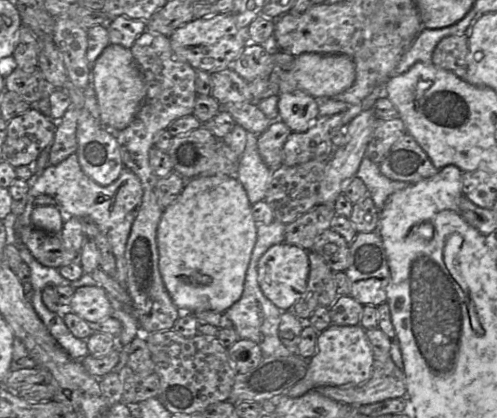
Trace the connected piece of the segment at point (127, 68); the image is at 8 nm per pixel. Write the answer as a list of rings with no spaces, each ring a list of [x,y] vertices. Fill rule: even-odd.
[[[109,44],[91,66],[91,82],[100,110],[101,124],[112,131],[126,128],[140,110],[146,95],[143,76],[130,48]]]

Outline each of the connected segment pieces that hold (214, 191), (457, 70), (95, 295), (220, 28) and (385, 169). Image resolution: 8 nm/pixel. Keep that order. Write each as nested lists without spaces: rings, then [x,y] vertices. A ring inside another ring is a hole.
[[[197,176],[186,181],[179,197],[164,208],[157,230],[159,270],[179,316],[183,311],[225,312],[237,302],[244,289],[245,276],[257,239],[255,221],[247,192],[237,177]]]
[[[467,35],[446,36],[436,45],[432,54],[432,63],[437,67],[453,72],[456,76],[465,80],[468,53]]]
[[[102,286],[75,288],[67,310],[71,310],[87,322],[97,322],[112,314],[110,297]]]
[[[217,13],[193,19],[177,28],[169,39],[177,60],[212,74],[227,68],[242,54],[248,45],[249,31],[248,27],[238,27],[232,13]]]
[[[405,133],[391,146],[379,167],[386,177],[408,183],[430,178],[439,171],[409,133]]]

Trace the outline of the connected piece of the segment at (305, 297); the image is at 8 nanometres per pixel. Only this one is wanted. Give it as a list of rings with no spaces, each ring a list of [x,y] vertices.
[[[308,251],[308,256],[310,271],[307,288],[291,309],[304,322],[307,322],[317,307],[330,307],[338,297],[334,282],[335,272],[320,254]]]

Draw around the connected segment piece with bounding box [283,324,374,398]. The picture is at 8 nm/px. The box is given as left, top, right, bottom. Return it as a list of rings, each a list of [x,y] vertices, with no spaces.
[[[331,324],[319,332],[317,351],[308,360],[305,377],[283,395],[296,398],[320,386],[355,387],[368,381],[372,373],[374,355],[366,330],[358,325],[340,326]]]

